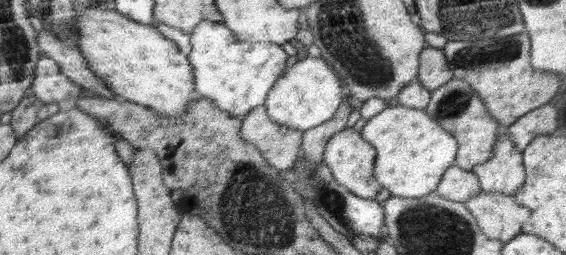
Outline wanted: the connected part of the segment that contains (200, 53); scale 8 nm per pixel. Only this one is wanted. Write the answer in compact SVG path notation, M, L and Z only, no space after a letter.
M205 21L192 34L193 52L188 56L197 75L196 99L210 99L222 112L232 116L247 116L253 109L265 105L276 81L289 70L289 49L285 45L241 40L222 22Z

